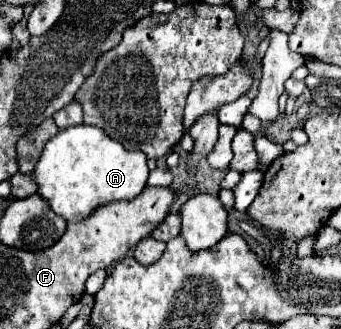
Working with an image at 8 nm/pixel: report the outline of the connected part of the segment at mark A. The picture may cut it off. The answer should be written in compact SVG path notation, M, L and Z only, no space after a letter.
M71 126L59 130L41 154L39 164L33 170L39 194L51 204L53 212L67 222L81 222L93 210L113 200L131 200L147 186L147 158L137 150L125 150L117 140L111 140L97 126Z

